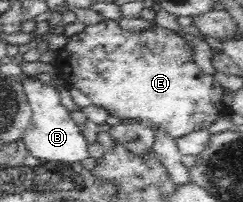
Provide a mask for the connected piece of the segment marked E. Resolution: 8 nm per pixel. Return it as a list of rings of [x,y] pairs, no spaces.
[[[106,19],[104,22],[96,24],[96,26],[86,26],[84,30],[68,38],[68,42],[64,48],[58,51],[58,55],[60,55],[60,64],[56,66],[56,69],[60,70],[61,77],[70,83],[71,87],[89,97],[92,101],[92,105],[102,106],[103,108],[106,108],[112,116],[119,117],[120,119],[148,120],[158,128],[162,129],[168,137],[176,140],[182,136],[190,134],[190,132],[210,128],[210,125],[214,124],[215,120],[218,120],[218,118],[222,117],[226,112],[226,106],[223,102],[223,91],[225,88],[214,76],[204,74],[204,72],[196,66],[194,52],[196,52],[194,45],[188,42],[184,36],[180,36],[179,33],[176,33],[176,31],[166,29],[160,25],[156,25],[151,29],[143,31],[130,31],[122,28],[117,20]]]

